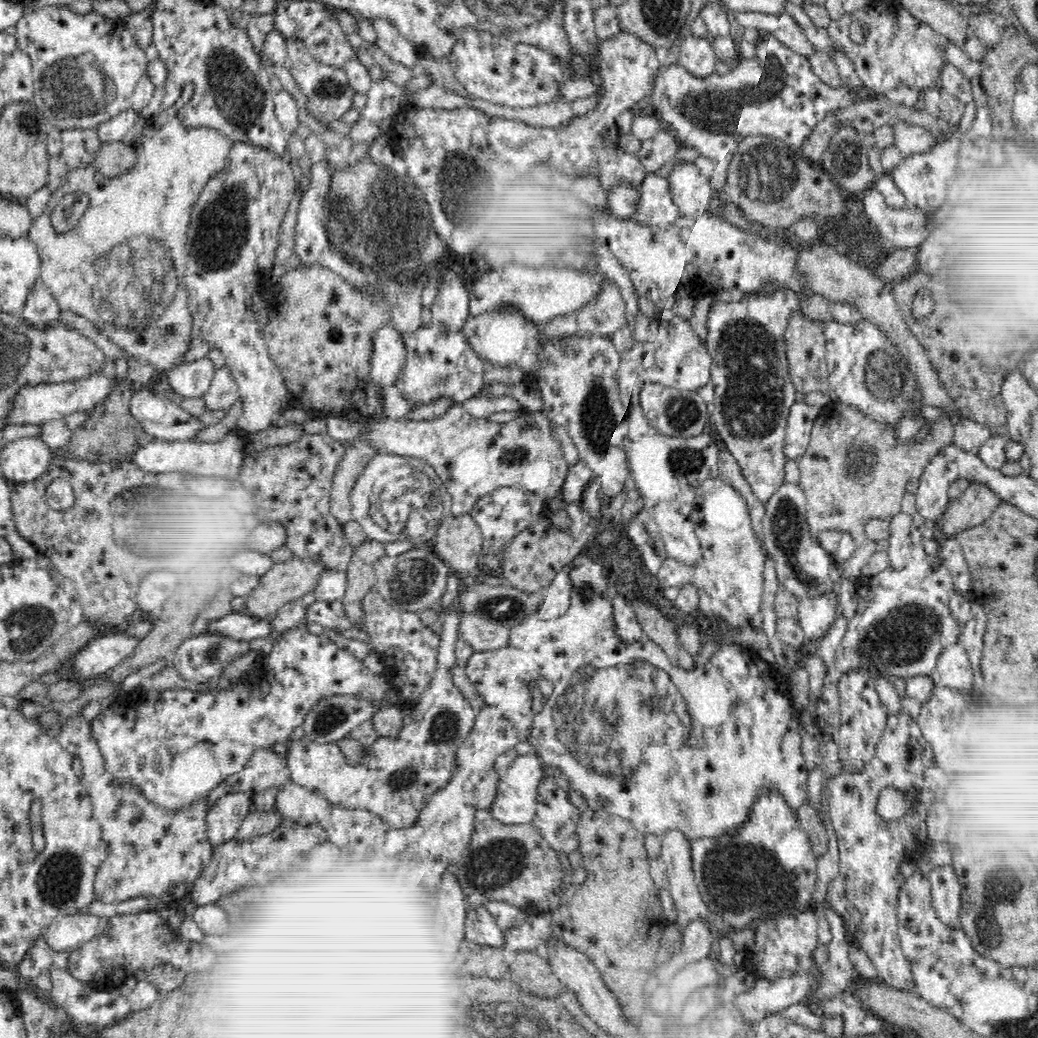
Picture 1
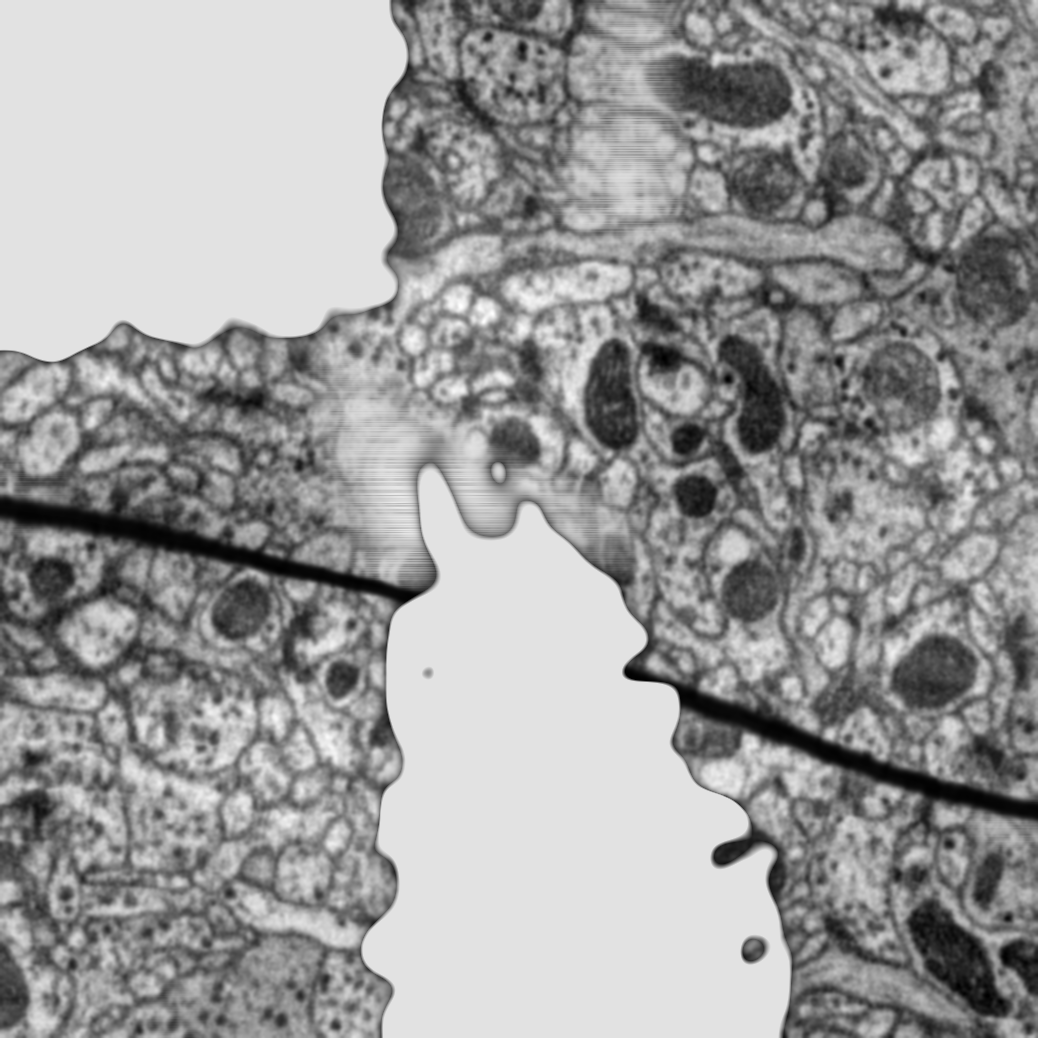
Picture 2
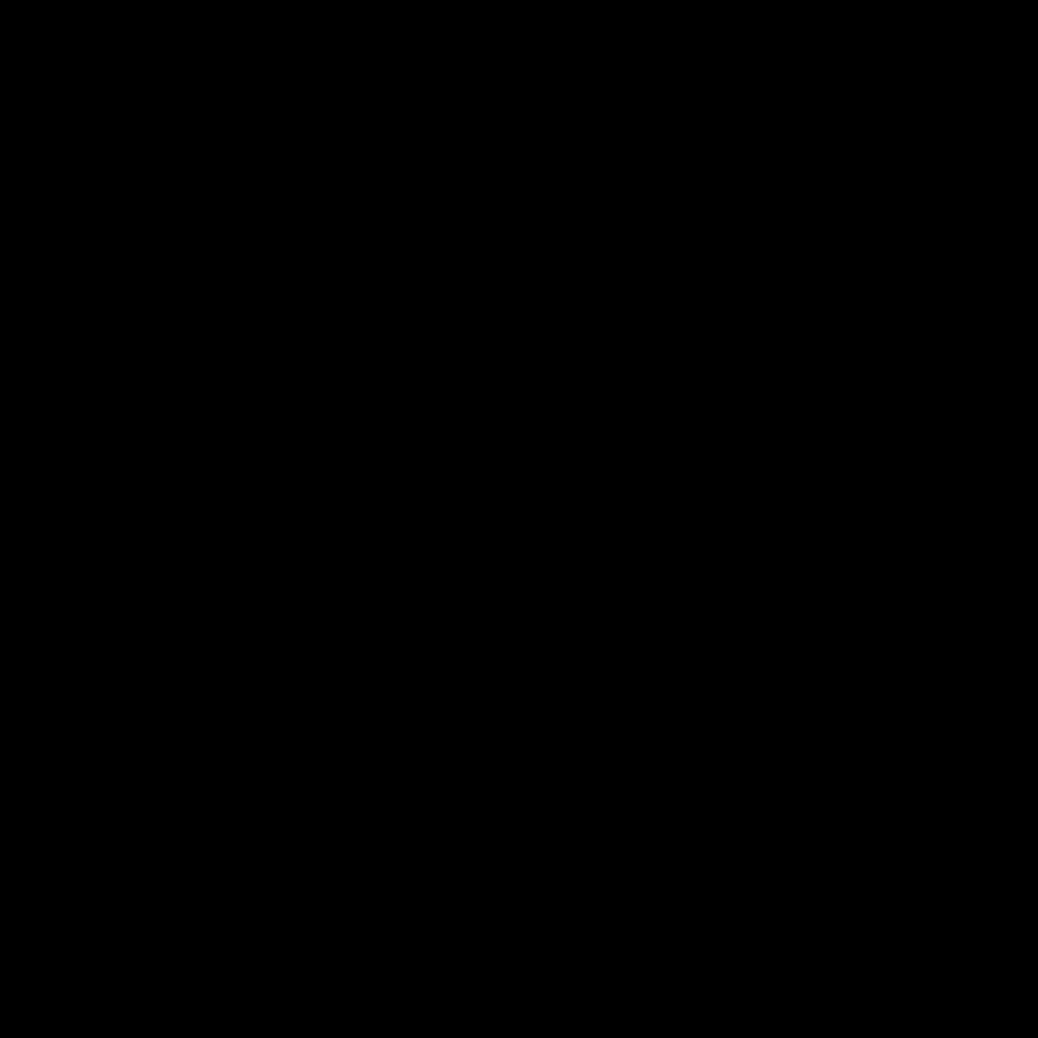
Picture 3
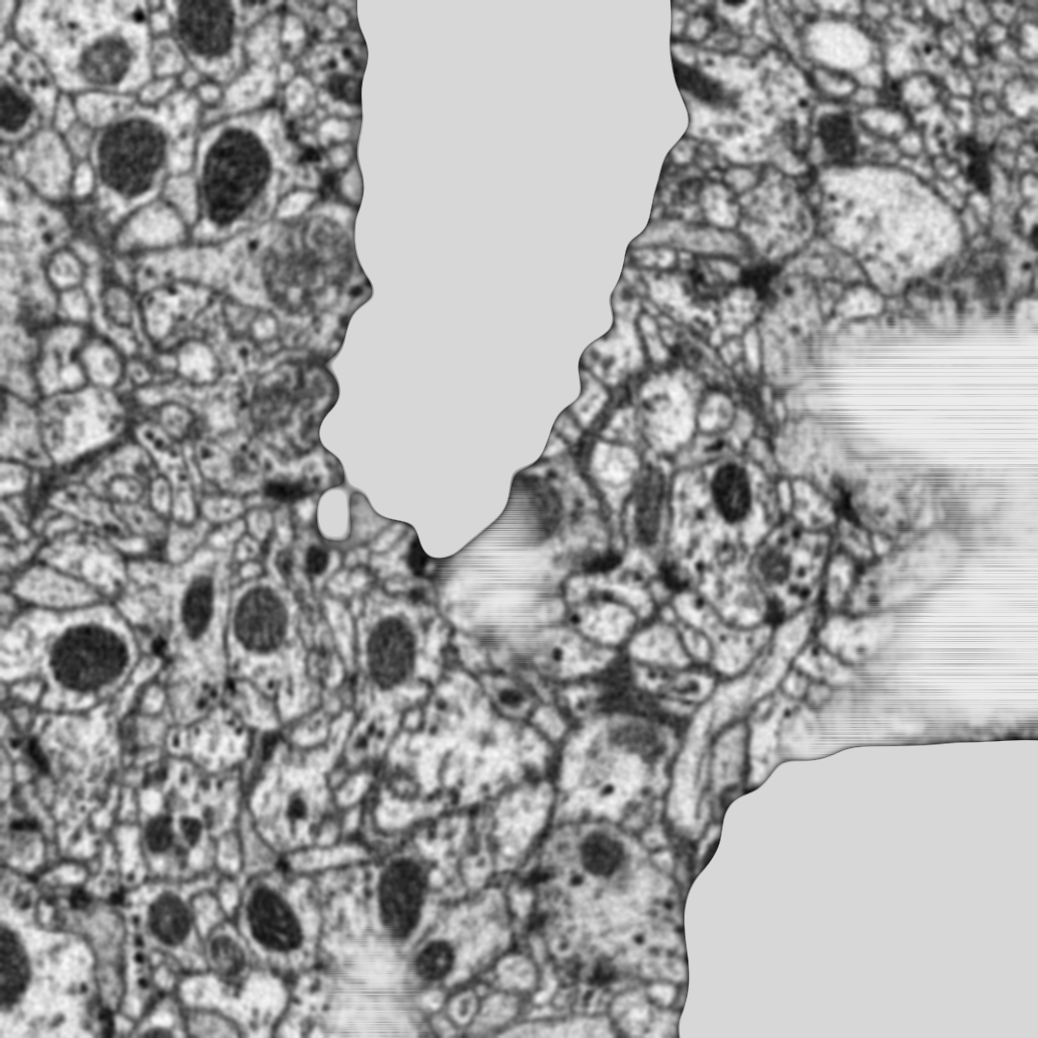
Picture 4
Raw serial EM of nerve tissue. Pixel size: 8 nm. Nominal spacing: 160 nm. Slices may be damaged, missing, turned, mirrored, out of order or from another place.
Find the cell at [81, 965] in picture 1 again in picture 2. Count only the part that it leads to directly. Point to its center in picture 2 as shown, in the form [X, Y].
[115, 949]

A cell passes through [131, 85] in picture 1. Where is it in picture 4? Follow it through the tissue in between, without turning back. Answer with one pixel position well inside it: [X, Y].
[95, 34]

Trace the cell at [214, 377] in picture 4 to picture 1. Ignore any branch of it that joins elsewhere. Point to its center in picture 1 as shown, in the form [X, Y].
[192, 380]

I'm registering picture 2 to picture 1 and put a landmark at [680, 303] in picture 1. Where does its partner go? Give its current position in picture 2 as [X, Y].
[678, 324]

